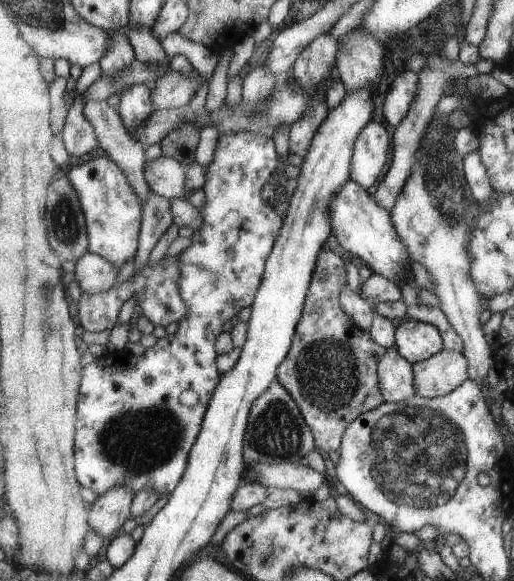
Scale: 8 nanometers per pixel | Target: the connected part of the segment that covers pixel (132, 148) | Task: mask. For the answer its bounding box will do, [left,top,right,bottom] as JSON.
[84,101,151,204]

